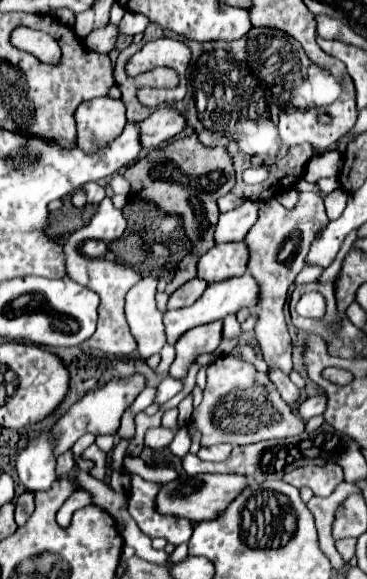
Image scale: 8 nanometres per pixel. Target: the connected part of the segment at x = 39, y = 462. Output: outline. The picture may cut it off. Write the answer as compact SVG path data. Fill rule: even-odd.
M41 434L29 440L27 448L17 456L17 476L19 482L29 490L47 490L57 480L55 474L55 456L53 456L53 438Z

